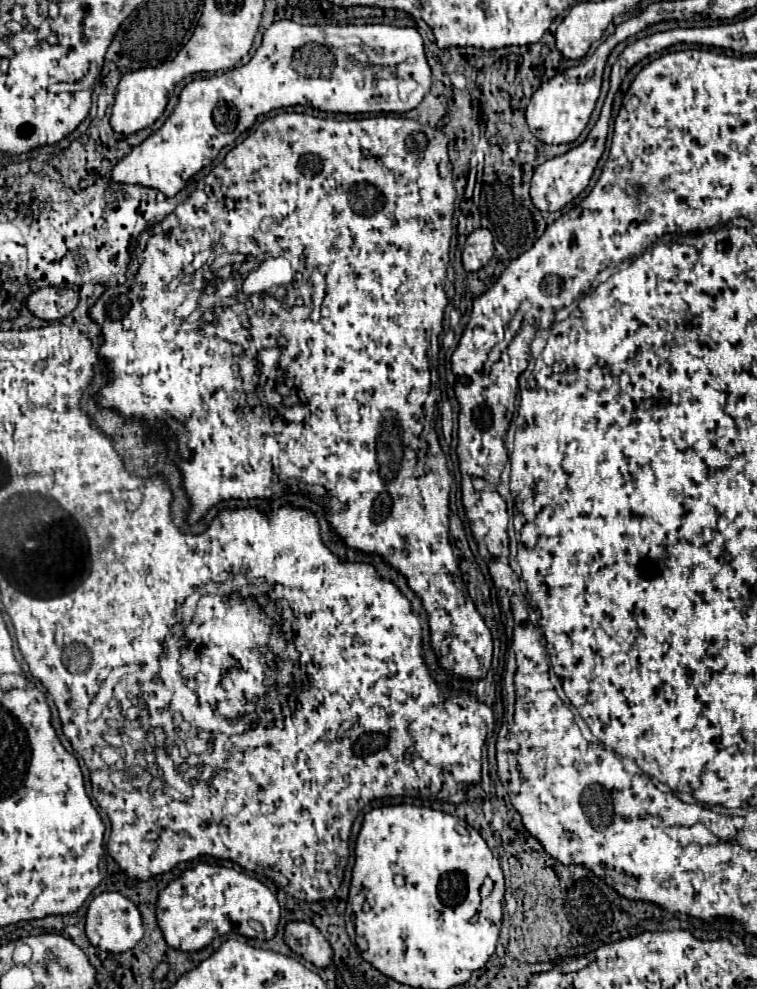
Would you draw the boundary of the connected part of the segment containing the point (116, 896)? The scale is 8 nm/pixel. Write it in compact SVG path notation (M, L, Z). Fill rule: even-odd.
M101 893L89 903L85 931L91 945L109 953L125 953L143 939L143 921L133 901L129 901L121 893Z

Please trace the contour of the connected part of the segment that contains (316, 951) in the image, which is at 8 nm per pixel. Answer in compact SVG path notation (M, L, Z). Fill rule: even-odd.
M303 921L289 923L285 927L285 943L291 947L291 951L301 955L317 969L325 969L333 965L333 949L329 941L311 923L303 923Z

